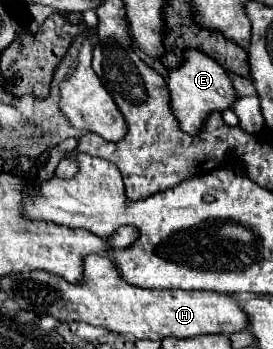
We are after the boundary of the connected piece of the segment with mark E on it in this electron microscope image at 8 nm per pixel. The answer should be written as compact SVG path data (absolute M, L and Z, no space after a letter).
M186 49L182 65L176 69L168 69L166 85L168 85L168 93L170 93L172 113L176 115L180 129L190 135L198 133L204 119L212 111L224 111L228 107L232 107L232 103L236 101L236 93L234 93L228 73L212 57L208 57L206 53L202 53L198 49Z

